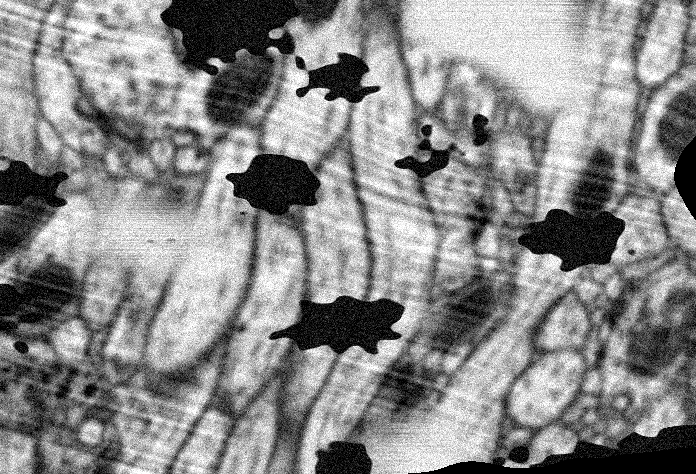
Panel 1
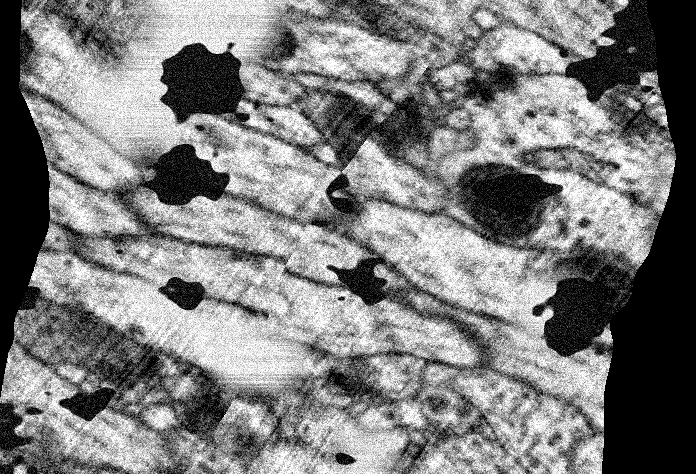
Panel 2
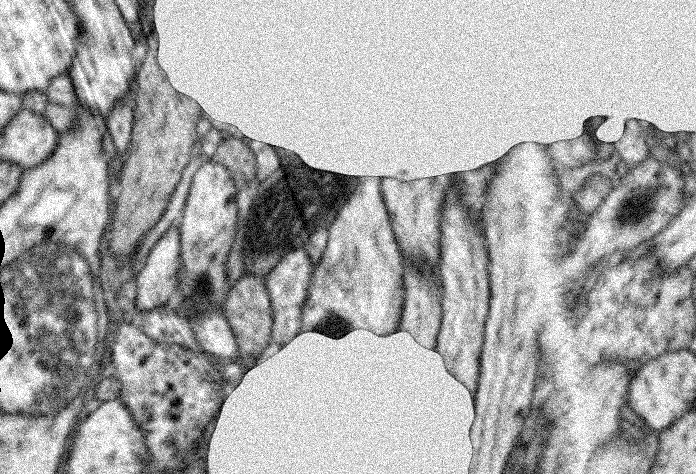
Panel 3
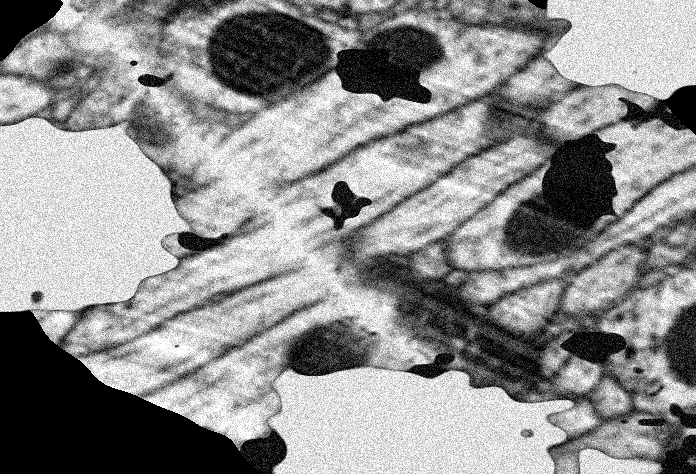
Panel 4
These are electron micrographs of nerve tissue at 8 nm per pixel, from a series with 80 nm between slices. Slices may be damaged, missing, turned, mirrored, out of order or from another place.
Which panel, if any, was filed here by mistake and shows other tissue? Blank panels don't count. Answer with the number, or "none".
none

